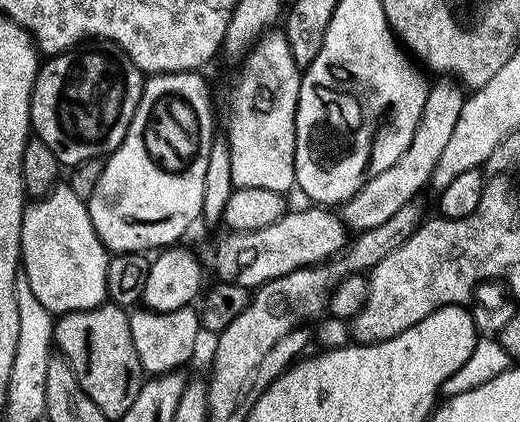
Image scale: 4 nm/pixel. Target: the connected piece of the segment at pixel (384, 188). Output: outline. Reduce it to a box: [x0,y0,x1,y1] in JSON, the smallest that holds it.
[340,83,464,230]

